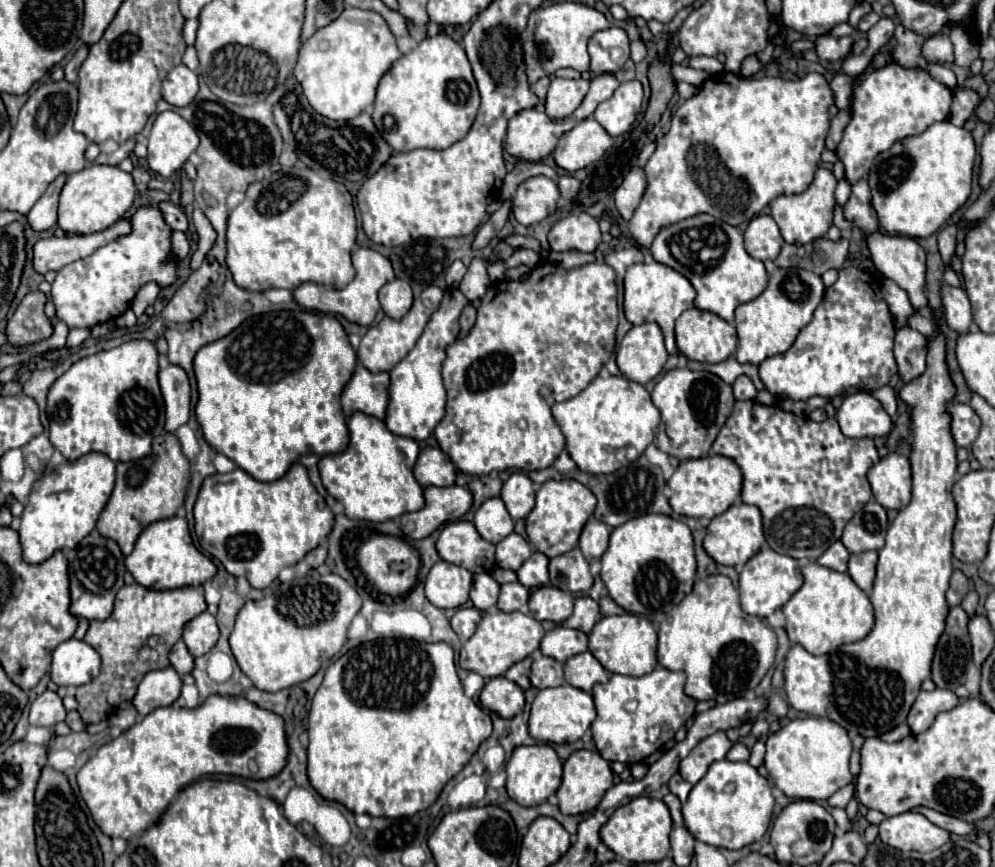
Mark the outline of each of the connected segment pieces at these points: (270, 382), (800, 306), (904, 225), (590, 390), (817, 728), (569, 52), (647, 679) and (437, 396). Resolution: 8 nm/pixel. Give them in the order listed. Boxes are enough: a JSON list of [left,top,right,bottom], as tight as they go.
[[193,310,357,482],[735,266,825,366],[867,120,975,238],[553,376,661,474],[765,718,853,800],[523,2,609,84],[591,668,695,764],[385,288,469,442]]

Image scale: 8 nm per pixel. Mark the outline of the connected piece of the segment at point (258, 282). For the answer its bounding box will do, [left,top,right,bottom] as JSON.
[227,166,355,292]

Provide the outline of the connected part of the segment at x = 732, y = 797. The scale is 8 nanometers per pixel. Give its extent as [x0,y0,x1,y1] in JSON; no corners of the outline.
[683,762,771,850]

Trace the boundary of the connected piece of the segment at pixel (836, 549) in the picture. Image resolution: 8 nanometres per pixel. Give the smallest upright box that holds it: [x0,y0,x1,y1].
[817,542,849,572]

